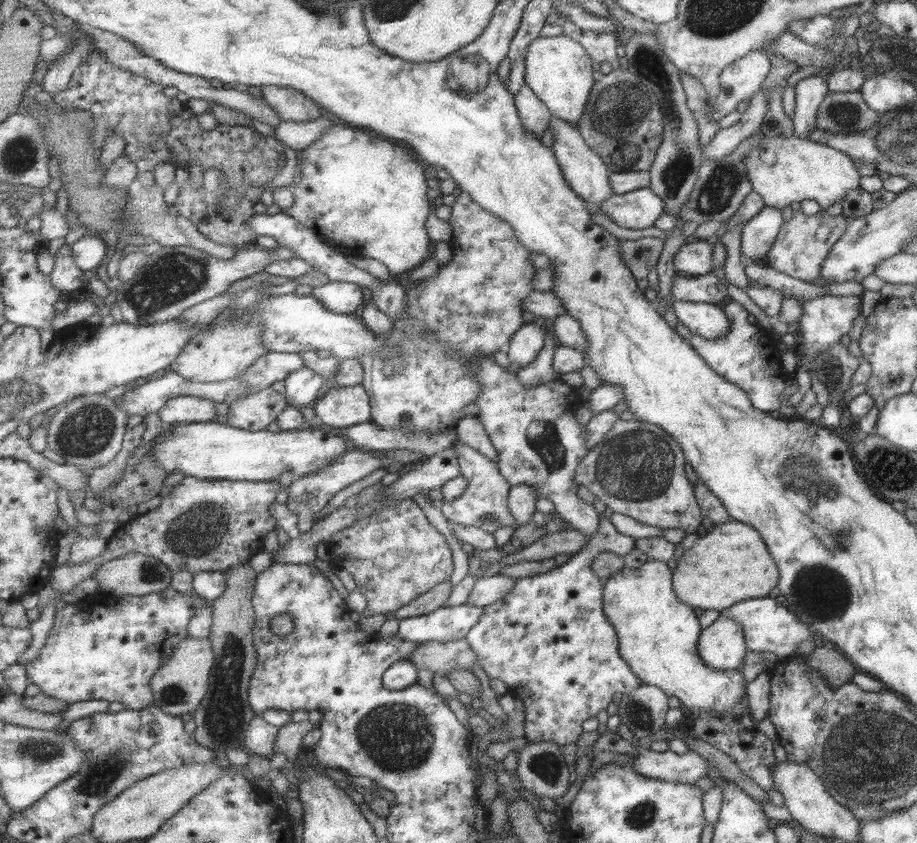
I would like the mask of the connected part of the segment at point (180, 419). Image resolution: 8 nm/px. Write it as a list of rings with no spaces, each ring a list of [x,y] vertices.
[[[193,395],[168,400],[157,414],[163,424],[213,422],[220,415],[215,400]]]

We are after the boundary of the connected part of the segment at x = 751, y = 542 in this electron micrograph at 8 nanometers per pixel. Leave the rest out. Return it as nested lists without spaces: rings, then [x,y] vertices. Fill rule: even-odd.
[[[736,520],[717,525],[712,532],[698,538],[694,546],[684,550],[672,572],[677,601],[699,612],[719,612],[749,598],[767,597],[777,581],[778,568],[760,535]]]

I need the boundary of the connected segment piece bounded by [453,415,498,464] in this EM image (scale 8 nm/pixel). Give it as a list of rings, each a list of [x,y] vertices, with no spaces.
[[[467,415],[454,426],[456,440],[473,447],[477,452],[489,459],[489,462],[497,464],[495,448],[490,443],[484,426],[477,416]]]

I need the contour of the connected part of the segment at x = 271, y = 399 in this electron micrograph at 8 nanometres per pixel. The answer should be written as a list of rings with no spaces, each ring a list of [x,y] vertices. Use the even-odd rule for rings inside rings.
[[[263,388],[253,394],[242,394],[230,405],[227,423],[243,430],[267,430],[269,424],[277,423],[278,416],[290,402],[285,392]]]

